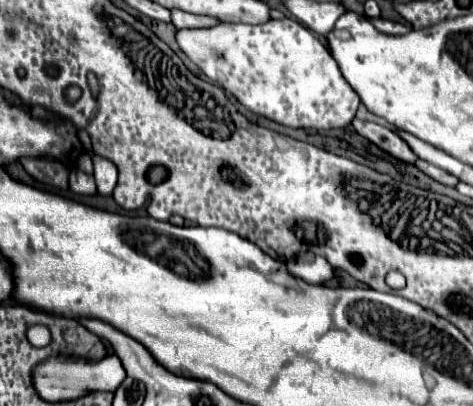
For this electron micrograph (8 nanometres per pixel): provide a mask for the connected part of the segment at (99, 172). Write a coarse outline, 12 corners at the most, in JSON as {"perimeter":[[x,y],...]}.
{"perimeter":[[92,155],[100,195],[110,195],[118,169],[112,161]]}

